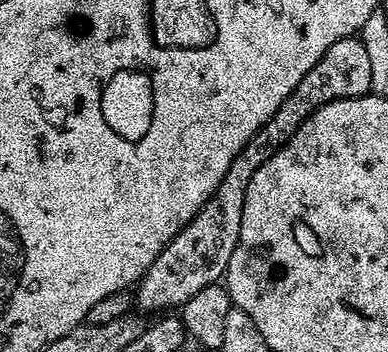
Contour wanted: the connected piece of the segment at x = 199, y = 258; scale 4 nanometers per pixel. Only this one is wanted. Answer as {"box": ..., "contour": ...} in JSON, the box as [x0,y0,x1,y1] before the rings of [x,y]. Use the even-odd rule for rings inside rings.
{"box":[136,37,372,313],"contour":[[[351,37],[336,41],[336,45],[332,45],[332,49],[328,49],[328,53],[324,53],[324,57],[320,57],[320,61],[316,61],[316,65],[312,65],[312,69],[308,69],[308,73],[304,73],[304,81],[300,81],[300,85],[296,85],[296,89],[292,89],[292,93],[286,98],[284,105],[280,105],[280,109],[276,109],[276,113],[272,113],[272,117],[260,128],[258,134],[248,141],[248,145],[244,145],[244,149],[240,149],[240,153],[232,161],[228,173],[224,173],[220,185],[210,194],[210,200],[200,208],[196,217],[192,217],[192,221],[188,221],[188,225],[184,225],[180,229],[180,233],[176,237],[172,237],[172,241],[168,241],[168,245],[162,250],[160,257],[156,257],[156,261],[152,261],[150,268],[143,273],[136,284],[137,310],[139,312],[158,311],[154,313],[162,313],[165,312],[162,311],[165,307],[181,308],[182,304],[187,303],[192,297],[196,297],[196,293],[200,293],[200,289],[219,282],[225,276],[228,261],[232,261],[232,249],[236,249],[236,241],[240,237],[240,217],[244,217],[244,197],[248,193],[248,181],[256,173],[256,169],[260,169],[260,165],[264,165],[264,161],[268,161],[268,157],[277,153],[278,148],[283,147],[293,137],[296,129],[300,129],[300,125],[304,121],[308,121],[308,117],[312,117],[312,113],[316,113],[316,109],[337,99],[351,99],[371,94],[371,85],[372,68],[368,61],[368,52],[364,49],[361,38]]]}

